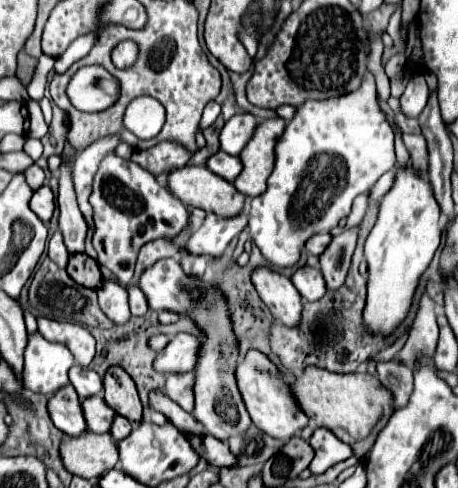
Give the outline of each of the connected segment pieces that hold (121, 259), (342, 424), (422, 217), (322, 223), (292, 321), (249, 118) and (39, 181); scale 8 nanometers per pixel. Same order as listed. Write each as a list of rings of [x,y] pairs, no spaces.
[[[115,150],[99,162],[89,202],[93,206],[95,232],[91,242],[97,250],[97,262],[113,272],[121,284],[133,278],[137,252],[145,242],[161,236],[175,236],[189,222],[189,210],[181,200],[161,186],[151,172],[133,160],[117,156]]]
[[[307,368],[307,372],[301,372],[293,382],[293,394],[297,396],[301,410],[315,418],[317,426],[329,428],[339,440],[349,444],[359,460],[371,452],[377,440],[377,430],[383,428],[395,412],[389,388],[385,388],[375,376],[361,372],[335,374],[321,368]]]
[[[413,168],[397,172],[393,188],[383,196],[379,220],[365,242],[369,280],[367,280],[367,306],[363,312],[363,320],[371,332],[387,336],[407,316],[419,276],[429,266],[441,242],[439,216],[441,212],[439,206],[435,204],[429,182],[417,178]]]
[[[365,74],[365,80],[357,92],[333,98],[333,100],[309,100],[297,108],[297,116],[285,126],[281,140],[275,146],[275,170],[267,180],[267,192],[253,198],[249,210],[251,238],[261,250],[263,258],[275,268],[297,266],[301,248],[305,242],[319,234],[333,230],[341,218],[351,212],[353,200],[367,192],[387,170],[395,168],[393,130],[387,124],[375,94],[375,76]]]
[[[257,268],[253,272],[253,284],[275,320],[289,328],[301,324],[303,298],[289,278],[269,268]]]
[[[237,114],[233,116],[221,130],[221,150],[231,154],[231,156],[239,156],[241,150],[245,148],[245,144],[253,138],[255,130],[257,130],[257,122],[259,118],[253,114]]]
[[[33,164],[33,166],[29,166],[27,170],[25,170],[25,176],[27,176],[27,182],[29,182],[29,186],[33,188],[33,190],[39,190],[45,182],[47,182],[47,178],[45,178],[45,172],[37,166],[37,164]]]

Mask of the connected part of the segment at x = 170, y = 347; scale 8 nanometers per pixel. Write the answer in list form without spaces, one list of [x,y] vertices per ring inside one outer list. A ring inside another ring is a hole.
[[[181,332],[167,344],[167,350],[159,352],[155,368],[159,372],[187,372],[197,366],[201,350],[201,340],[195,334]]]

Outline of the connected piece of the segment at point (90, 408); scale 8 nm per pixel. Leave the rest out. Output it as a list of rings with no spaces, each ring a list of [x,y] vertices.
[[[91,396],[89,400],[81,402],[83,414],[87,420],[87,428],[95,434],[105,434],[111,430],[111,424],[115,420],[115,412],[105,404],[103,396]]]

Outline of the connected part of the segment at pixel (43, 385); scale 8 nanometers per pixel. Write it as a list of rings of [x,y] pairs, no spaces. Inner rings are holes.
[[[41,334],[29,336],[25,348],[23,384],[27,390],[53,396],[69,384],[69,370],[75,364],[69,348],[57,342],[47,342]]]

